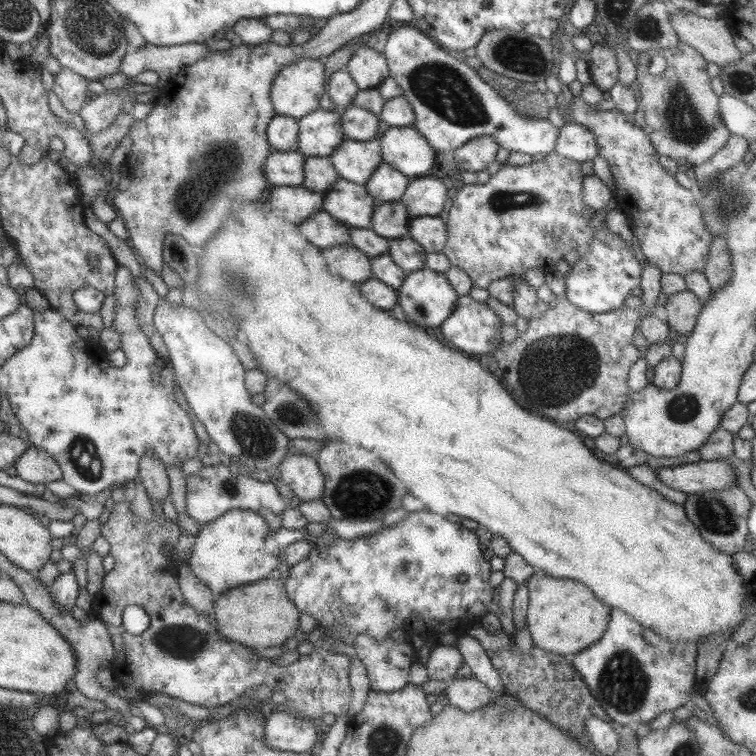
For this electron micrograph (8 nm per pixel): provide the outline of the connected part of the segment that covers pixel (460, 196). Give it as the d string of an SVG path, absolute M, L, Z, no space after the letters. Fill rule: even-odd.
M555 152L544 160L521 166L502 164L484 184L465 184L463 190L453 196L445 222L447 237L442 253L451 265L466 272L473 287L483 289L491 281L510 274L522 275L530 268L554 270L555 264L570 250L575 250L579 257L585 256L594 235L594 228L587 223L596 211L590 209L581 198L583 177L578 162Z

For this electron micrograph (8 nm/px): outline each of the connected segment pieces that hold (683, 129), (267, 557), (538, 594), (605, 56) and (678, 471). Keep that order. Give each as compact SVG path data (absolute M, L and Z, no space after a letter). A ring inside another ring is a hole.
M685 42L675 48L659 48L639 53L636 78L640 98L632 113L634 123L647 134L651 146L661 156L669 156L676 164L696 167L709 160L730 137L723 124L718 96L711 91L707 61ZM652 56L665 60L665 70L654 76L649 72Z
M240 508L228 510L206 522L199 527L196 537L192 538L191 556L187 560L191 574L211 590L213 600L230 588L268 577L278 563L278 556L272 556L265 549L263 539L267 532L269 528L263 517Z
M534 570L525 583L528 590L525 622L533 645L545 652L570 657L601 638L611 608L603 604L585 584L573 579L553 578L539 570Z
M599 40L590 48L590 57L591 60L587 64L591 74L591 83L599 90L608 91L617 82L619 74L615 51Z
M699 460L695 463L681 463L661 467L657 480L669 489L683 492L686 496L708 491L723 491L737 485L737 476L729 460Z

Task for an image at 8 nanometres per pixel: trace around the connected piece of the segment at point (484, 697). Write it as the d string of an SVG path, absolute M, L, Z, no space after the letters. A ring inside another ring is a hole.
M472 676L467 679L455 678L445 687L444 696L451 706L463 712L473 712L495 699L494 693Z

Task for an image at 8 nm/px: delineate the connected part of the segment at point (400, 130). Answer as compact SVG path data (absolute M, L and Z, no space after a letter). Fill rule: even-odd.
M389 126L379 139L382 161L407 178L429 175L434 148L413 126Z

